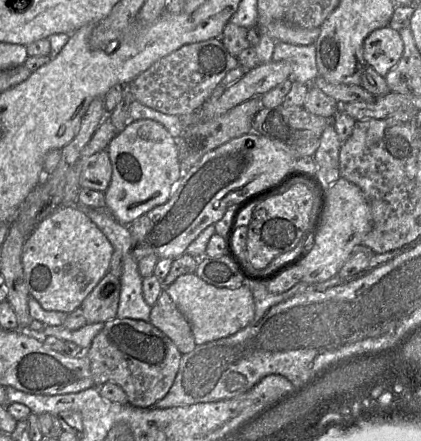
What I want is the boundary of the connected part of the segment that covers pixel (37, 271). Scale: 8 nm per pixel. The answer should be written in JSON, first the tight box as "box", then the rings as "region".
{"box":[21,207,113,313],"region":[[[59,207],[38,224],[23,246],[21,261],[30,296],[47,311],[72,313],[109,272],[113,251],[110,241],[79,207]]]}

